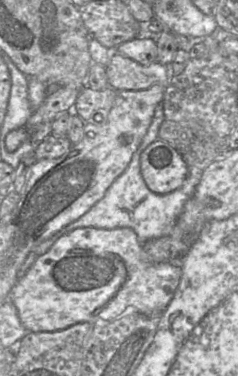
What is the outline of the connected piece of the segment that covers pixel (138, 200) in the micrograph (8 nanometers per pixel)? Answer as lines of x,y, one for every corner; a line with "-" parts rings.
160,103
155,109
151,124
142,142
134,152
125,171
115,179
105,195
89,211
76,221
64,227
51,238
36,246
22,265
21,274
24,274
31,267
36,258
46,253
58,238
77,228
98,228
109,230
127,227
133,229
139,240
142,242
163,237
171,232
185,203
194,195
201,180
203,170
196,167
189,167
188,175
182,186
168,194
156,194
147,187
141,175
140,157
148,145
159,139
159,128
164,120
164,106
163,103

